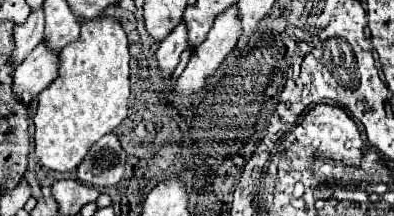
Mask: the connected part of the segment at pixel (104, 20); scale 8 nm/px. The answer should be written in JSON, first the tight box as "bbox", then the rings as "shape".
{"bbox":[34,16,130,172],"shape":[[[98,16],[94,20],[84,20],[80,18],[80,38],[66,44],[60,52],[60,68],[56,80],[40,92],[38,96],[38,108],[34,114],[34,146],[36,146],[36,156],[42,166],[58,172],[68,172],[74,170],[80,160],[86,156],[88,148],[92,142],[100,140],[106,132],[114,132],[122,120],[126,118],[128,112],[128,94],[130,94],[130,54],[128,54],[128,40],[126,32],[120,26],[120,22],[112,16]]]}

